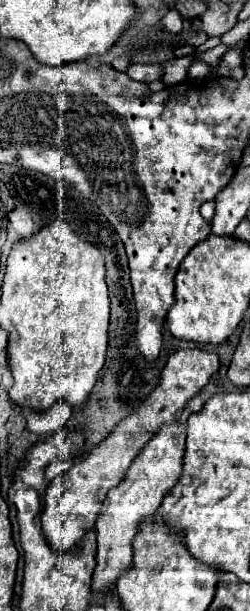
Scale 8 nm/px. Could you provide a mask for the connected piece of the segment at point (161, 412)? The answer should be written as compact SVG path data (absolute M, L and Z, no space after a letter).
M181 349L169 355L169 361L165 369L161 371L159 385L151 391L151 395L141 403L141 407L131 413L129 417L121 419L115 425L115 431L99 443L83 461L75 463L65 475L57 477L45 495L45 511L41 517L45 537L51 541L55 551L63 553L75 547L77 539L83 537L89 529L93 529L97 511L107 497L107 491L115 485L119 485L133 463L133 459L139 455L139 451L145 447L145 443L157 433L157 429L163 423L177 421L179 411L185 407L185 403L201 391L211 379L211 375L219 369L219 357L215 353L203 351L203 349Z

